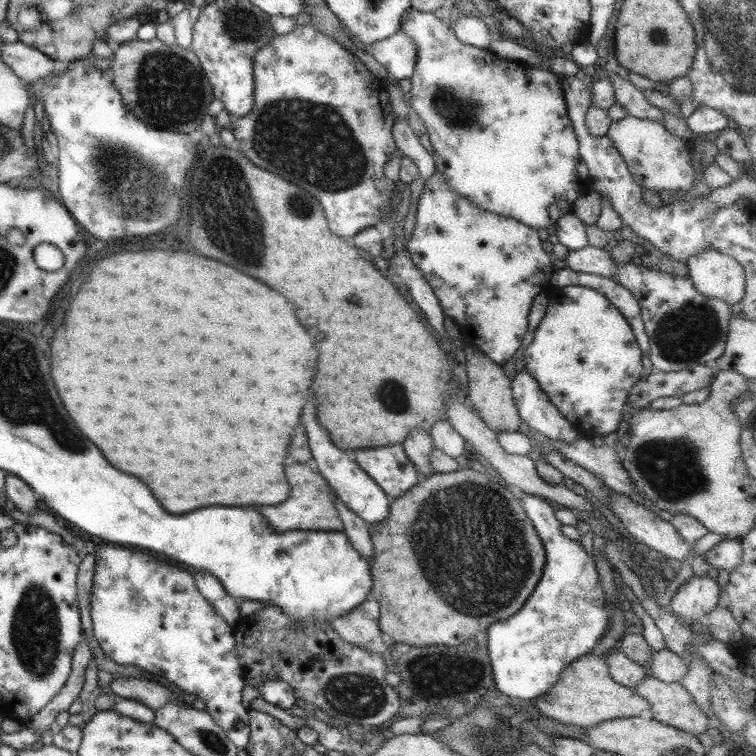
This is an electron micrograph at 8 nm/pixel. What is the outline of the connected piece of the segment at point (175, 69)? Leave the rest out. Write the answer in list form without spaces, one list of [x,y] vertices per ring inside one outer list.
[[[134,39],[129,44],[115,47],[110,66],[114,77],[112,84],[120,92],[128,112],[150,126],[164,128],[168,132],[191,134],[208,115],[208,107],[215,100],[212,85],[194,51],[176,43],[168,45],[154,39]]]

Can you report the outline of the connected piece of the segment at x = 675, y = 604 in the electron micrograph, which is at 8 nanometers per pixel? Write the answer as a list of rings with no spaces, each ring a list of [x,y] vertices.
[[[708,576],[686,580],[674,594],[669,610],[688,623],[702,622],[720,604],[720,586]]]

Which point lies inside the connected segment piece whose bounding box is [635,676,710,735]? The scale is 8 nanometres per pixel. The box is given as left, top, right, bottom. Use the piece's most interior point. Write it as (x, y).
(671, 704)

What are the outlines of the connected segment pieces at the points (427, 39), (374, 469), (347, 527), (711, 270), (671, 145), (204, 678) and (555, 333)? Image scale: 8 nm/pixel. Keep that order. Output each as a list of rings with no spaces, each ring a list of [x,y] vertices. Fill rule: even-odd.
[[[410,7],[403,15],[401,30],[415,43],[419,50],[418,60],[414,74],[410,77],[412,82],[412,97],[408,98],[409,105],[424,122],[430,142],[434,148],[436,171],[444,173],[446,182],[453,191],[468,197],[468,200],[480,208],[493,212],[506,218],[528,225],[533,229],[546,229],[560,221],[561,217],[571,213],[572,205],[577,198],[593,190],[589,168],[584,164],[579,152],[579,140],[574,132],[574,126],[568,117],[564,91],[560,85],[560,78],[542,68],[532,68],[522,62],[501,59],[489,49],[474,48],[458,40],[451,24],[446,24],[431,12],[420,12]]]
[[[401,444],[358,449],[355,454],[360,468],[376,481],[391,502],[421,480]]]
[[[336,494],[335,505],[344,523],[343,533],[349,538],[352,546],[360,553],[360,556],[372,566],[375,548],[369,531],[371,525],[362,520],[357,514],[354,514]]]
[[[715,248],[700,251],[689,256],[688,278],[700,294],[717,298],[729,305],[740,303],[745,295],[745,268],[731,256]]]
[[[627,115],[621,120],[613,121],[605,135],[614,143],[614,147],[633,174],[634,180],[641,186],[642,192],[646,189],[653,190],[655,193],[669,190],[682,195],[692,188],[693,152],[691,148],[686,147],[685,140],[674,136],[663,126],[663,123]]]
[[[102,546],[96,556],[94,588],[91,598],[93,638],[107,656],[118,664],[138,666],[170,682],[173,688],[194,694],[206,703],[205,711],[226,731],[228,738],[239,748],[248,744],[251,733],[249,709],[242,704],[242,689],[247,678],[246,670],[239,663],[235,647],[234,628],[228,626],[204,596],[198,594],[192,570],[174,566],[158,556],[132,552],[128,548]],[[186,580],[186,592],[176,590],[176,582]]]
[[[565,286],[562,294],[568,300],[556,300],[548,306],[536,327],[535,339],[524,351],[525,368],[535,376],[540,388],[572,426],[591,438],[616,432],[629,390],[642,376],[643,350],[638,346],[633,328],[620,311],[600,292],[585,286]]]

